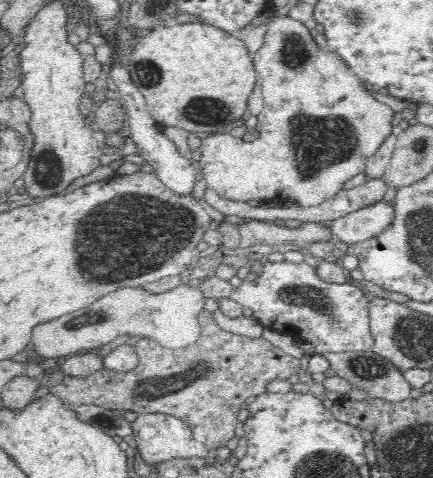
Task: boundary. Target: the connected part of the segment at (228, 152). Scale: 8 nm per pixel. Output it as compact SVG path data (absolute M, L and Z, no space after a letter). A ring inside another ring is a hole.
M281 17L276 21L271 21L267 25L264 44L259 48L258 55L265 55L263 62L255 62L255 71L259 80L263 80L261 92L263 92L263 110L267 114L259 114L259 134L255 140L238 139L231 134L213 133L201 138L201 144L195 154L203 180L207 183L209 189L215 190L219 196L233 200L249 202L263 205L266 202L290 202L295 205L313 206L323 201L333 199L338 192L344 189L344 184L352 176L365 170L367 159L378 149L378 146L386 139L386 136L392 132L392 121L395 118L395 112L385 104L376 100L369 90L366 90L365 84L357 78L355 73L350 72L345 61L339 54L327 50L322 50L315 42L314 32L310 32L301 22L289 17ZM305 116L305 118L339 118L343 120L353 134L355 148L349 158L343 162L337 162L329 168L317 170L315 174L305 176L295 170L295 146L293 146L293 120ZM279 186L285 186L287 192L303 192L303 194L293 194L292 196L279 196Z

